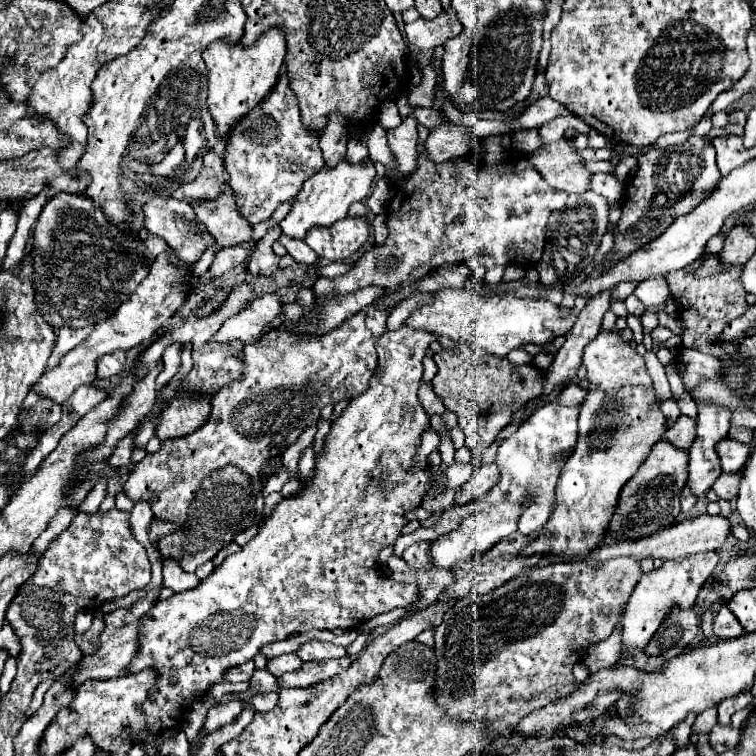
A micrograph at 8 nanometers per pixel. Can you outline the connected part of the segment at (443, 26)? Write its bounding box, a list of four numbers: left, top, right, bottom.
[406,9,462,51]

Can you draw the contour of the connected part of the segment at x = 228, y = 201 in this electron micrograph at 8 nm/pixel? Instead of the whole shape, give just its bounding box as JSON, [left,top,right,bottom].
[190,193,254,249]

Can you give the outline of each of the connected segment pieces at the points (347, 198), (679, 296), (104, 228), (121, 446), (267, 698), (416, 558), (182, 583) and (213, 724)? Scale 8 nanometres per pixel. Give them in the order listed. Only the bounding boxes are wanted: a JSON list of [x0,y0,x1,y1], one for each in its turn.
[[280,159,376,239],[666,255,748,355],[32,191,152,331],[110,435,134,471],[246,693,278,713],[404,541,434,569],[164,557,198,591],[206,699,244,733]]

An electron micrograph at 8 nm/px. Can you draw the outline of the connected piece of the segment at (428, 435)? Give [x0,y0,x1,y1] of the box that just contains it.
[412,427,440,470]

